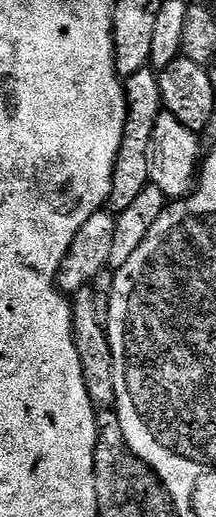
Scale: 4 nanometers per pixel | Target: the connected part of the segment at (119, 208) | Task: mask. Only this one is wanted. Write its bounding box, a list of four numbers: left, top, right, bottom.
[110,66,164,213]

